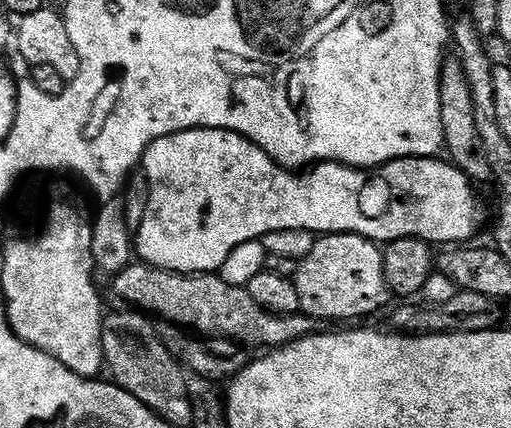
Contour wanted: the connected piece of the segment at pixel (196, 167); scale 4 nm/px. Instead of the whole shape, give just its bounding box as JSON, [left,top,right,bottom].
[133,128,483,274]

